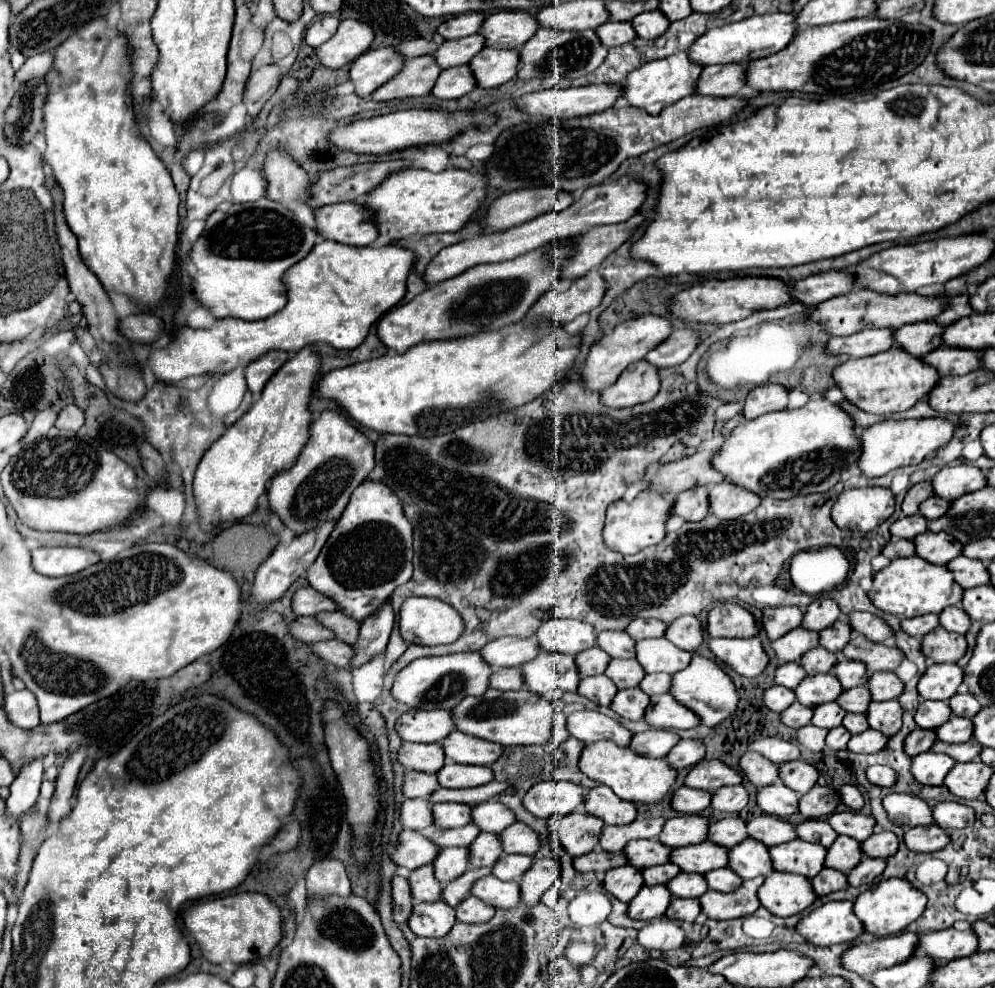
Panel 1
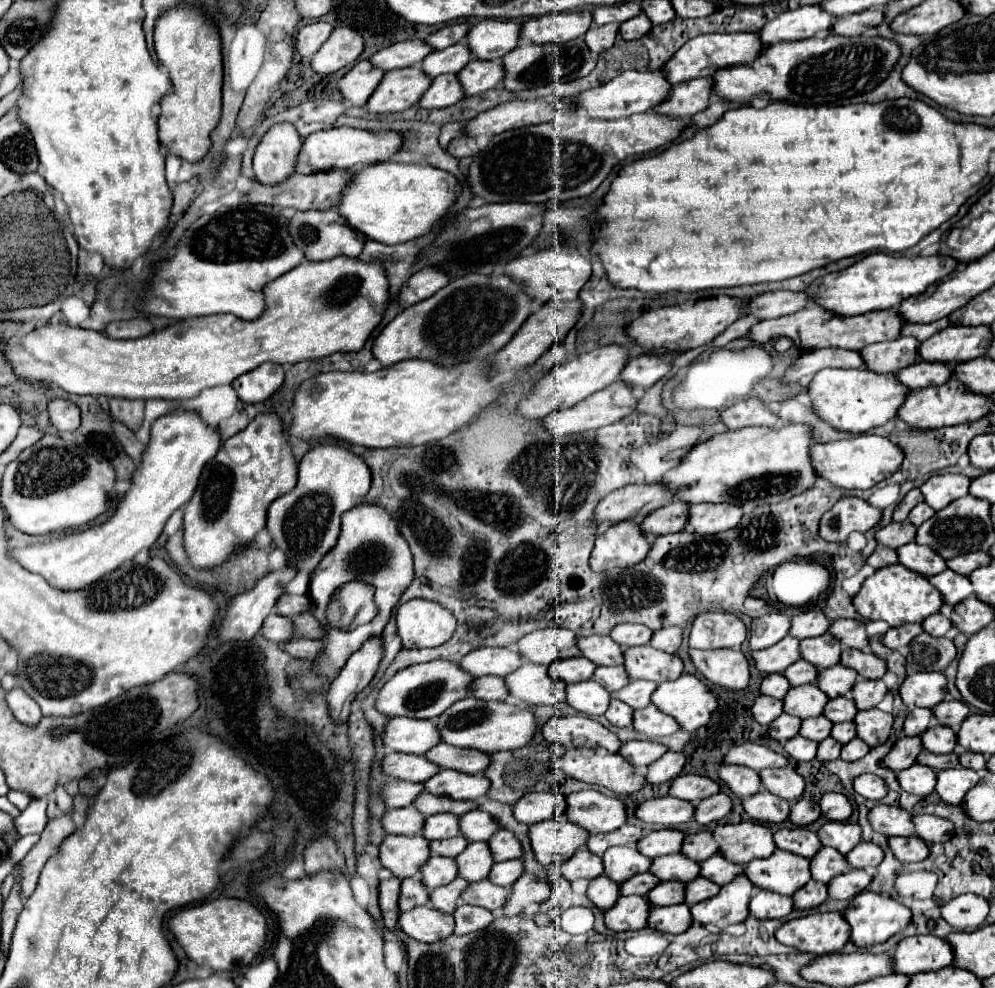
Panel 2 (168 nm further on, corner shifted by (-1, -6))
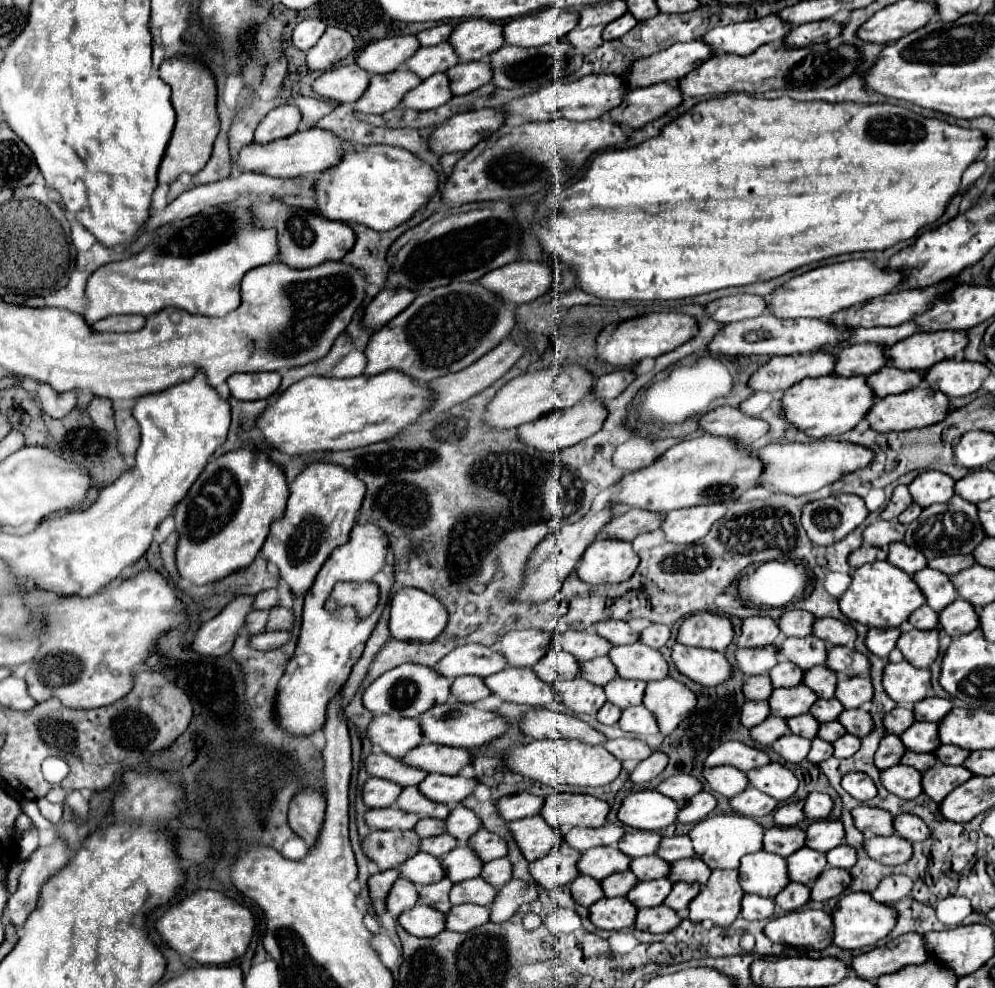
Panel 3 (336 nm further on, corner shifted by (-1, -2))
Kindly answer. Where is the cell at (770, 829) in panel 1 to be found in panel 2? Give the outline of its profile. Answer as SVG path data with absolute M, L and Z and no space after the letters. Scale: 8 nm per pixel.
M758 822L716 826L712 838L720 846L718 854L734 864L748 864L754 858L766 858L776 850L772 830Z

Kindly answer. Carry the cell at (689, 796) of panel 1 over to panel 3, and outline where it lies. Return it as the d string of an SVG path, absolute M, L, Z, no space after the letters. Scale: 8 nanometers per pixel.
M642 790L624 798L618 818L630 828L662 830L676 822L678 812L678 804L668 796L662 796L656 790Z

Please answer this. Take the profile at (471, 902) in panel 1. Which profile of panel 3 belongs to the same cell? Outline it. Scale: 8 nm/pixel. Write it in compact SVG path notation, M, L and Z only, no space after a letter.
M458 904L452 906L446 914L446 928L452 932L468 932L472 928L478 928L486 924L490 918L490 910L486 906L478 904Z

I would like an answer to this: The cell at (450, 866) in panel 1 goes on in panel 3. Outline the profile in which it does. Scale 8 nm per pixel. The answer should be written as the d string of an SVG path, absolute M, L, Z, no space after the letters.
M418 852L410 860L406 860L400 868L400 874L412 880L414 884L422 884L422 886L434 884L446 876L442 868L442 860L438 860L436 856L430 856L428 852Z

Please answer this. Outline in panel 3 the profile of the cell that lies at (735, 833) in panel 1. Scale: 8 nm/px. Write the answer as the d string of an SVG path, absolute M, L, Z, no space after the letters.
M690 836L662 838L662 844L660 844L656 854L660 858L664 858L666 862L674 862L674 860L682 860L682 858L692 858L694 856L692 840L690 840Z

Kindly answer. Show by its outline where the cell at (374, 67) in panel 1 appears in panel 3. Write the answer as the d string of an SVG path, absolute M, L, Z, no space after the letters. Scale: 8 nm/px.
M348 64L324 72L316 78L312 88L316 94L336 102L356 102L366 92L368 84L370 74L358 68L358 64Z

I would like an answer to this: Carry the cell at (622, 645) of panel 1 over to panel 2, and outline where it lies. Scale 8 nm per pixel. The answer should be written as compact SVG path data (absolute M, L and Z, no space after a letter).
M586 636L578 638L578 650L596 666L622 664L622 648L610 636Z

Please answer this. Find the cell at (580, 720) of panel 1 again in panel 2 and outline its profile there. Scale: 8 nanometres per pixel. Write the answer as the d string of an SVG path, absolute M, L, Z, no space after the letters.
M584 714L550 718L544 724L542 734L548 742L554 742L564 748L602 746L608 752L616 752L620 748L620 740L610 730Z

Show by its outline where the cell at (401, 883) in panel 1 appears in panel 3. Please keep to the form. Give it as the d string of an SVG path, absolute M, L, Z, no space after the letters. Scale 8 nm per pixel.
M386 870L380 874L374 874L368 878L368 888L370 888L370 898L374 904L374 910L378 916L382 916L386 912L386 896L394 884L394 880L398 880L400 872L398 870Z

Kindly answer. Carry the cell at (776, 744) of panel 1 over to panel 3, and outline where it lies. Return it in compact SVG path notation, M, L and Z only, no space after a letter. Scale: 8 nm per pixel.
M726 742L726 744L720 744L718 748L714 748L710 752L710 756L706 758L706 766L710 766L710 768L722 766L722 764L748 772L752 768L770 764L770 756L758 748L746 746L744 742Z

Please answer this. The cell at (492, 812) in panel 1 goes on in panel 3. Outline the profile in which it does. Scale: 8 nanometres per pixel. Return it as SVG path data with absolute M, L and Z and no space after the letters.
M466 806L454 808L446 818L446 832L452 834L460 844L468 842L470 836L474 836L474 832L478 832L480 828L482 828L482 822Z

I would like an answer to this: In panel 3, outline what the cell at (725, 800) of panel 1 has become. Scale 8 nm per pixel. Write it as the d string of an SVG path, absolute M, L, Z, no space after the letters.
M698 792L692 796L686 806L678 814L678 822L688 824L688 822L700 822L704 820L712 810L716 808L716 798L710 792Z

